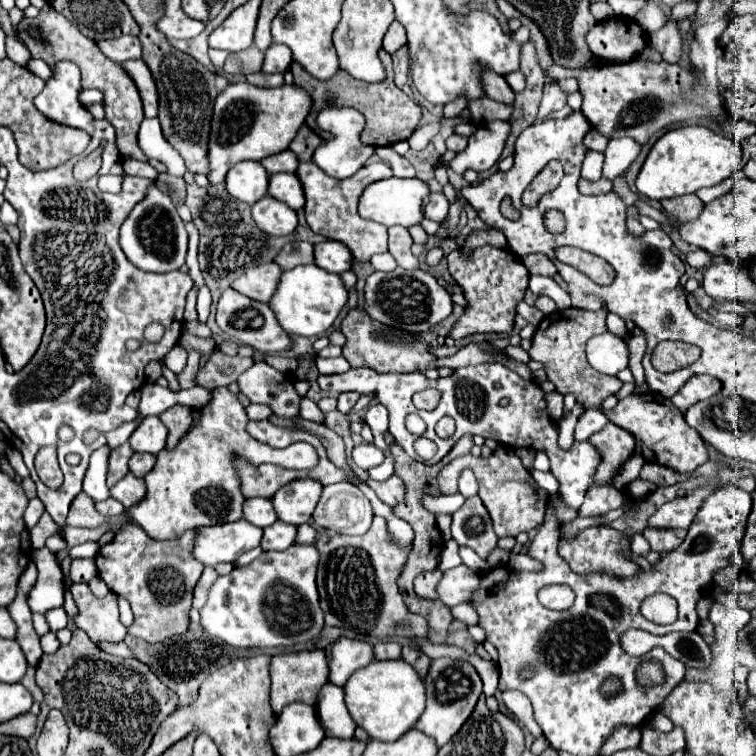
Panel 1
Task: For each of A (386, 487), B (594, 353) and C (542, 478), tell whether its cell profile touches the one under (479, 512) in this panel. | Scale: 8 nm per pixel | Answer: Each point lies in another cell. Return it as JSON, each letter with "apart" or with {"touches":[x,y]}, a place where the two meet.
{"A":"apart","B":"apart","C":"apart"}

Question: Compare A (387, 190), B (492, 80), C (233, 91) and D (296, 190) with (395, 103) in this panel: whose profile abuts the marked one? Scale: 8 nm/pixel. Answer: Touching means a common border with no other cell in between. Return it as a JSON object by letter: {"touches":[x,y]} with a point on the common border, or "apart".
{"A":"apart","B":"apart","C":{"touches":[310,97]},"D":"apart"}

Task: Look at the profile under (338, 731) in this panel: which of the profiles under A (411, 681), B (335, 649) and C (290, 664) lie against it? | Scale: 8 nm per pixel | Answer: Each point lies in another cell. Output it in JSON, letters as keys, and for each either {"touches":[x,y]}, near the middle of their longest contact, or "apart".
{"A":{"touches":[348,708]},"B":{"touches":[335,684]},"C":{"touches":[319,691]}}

